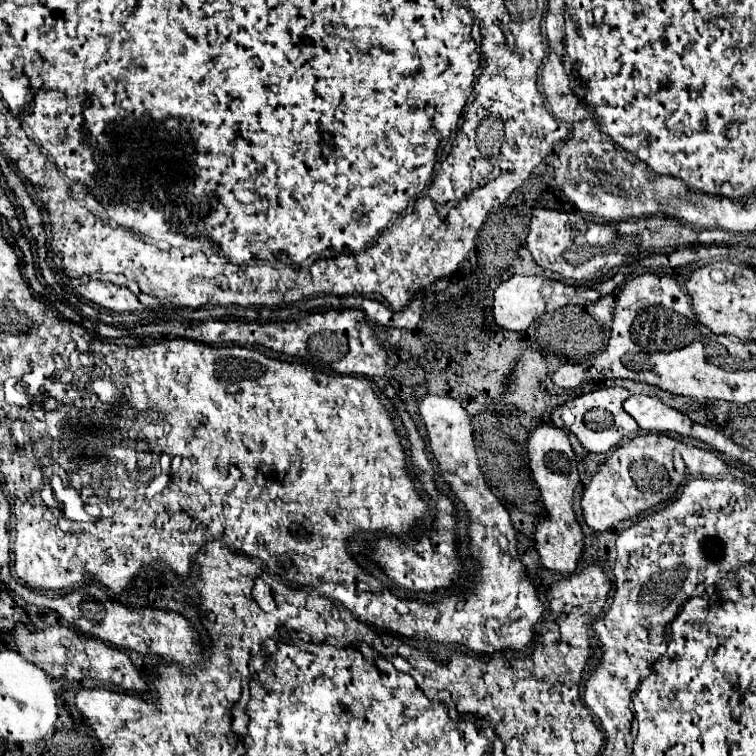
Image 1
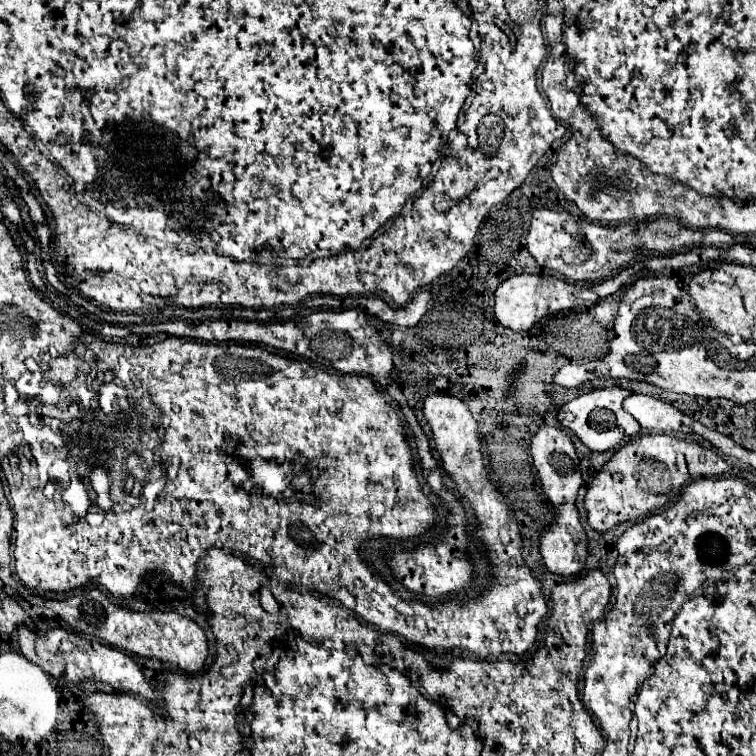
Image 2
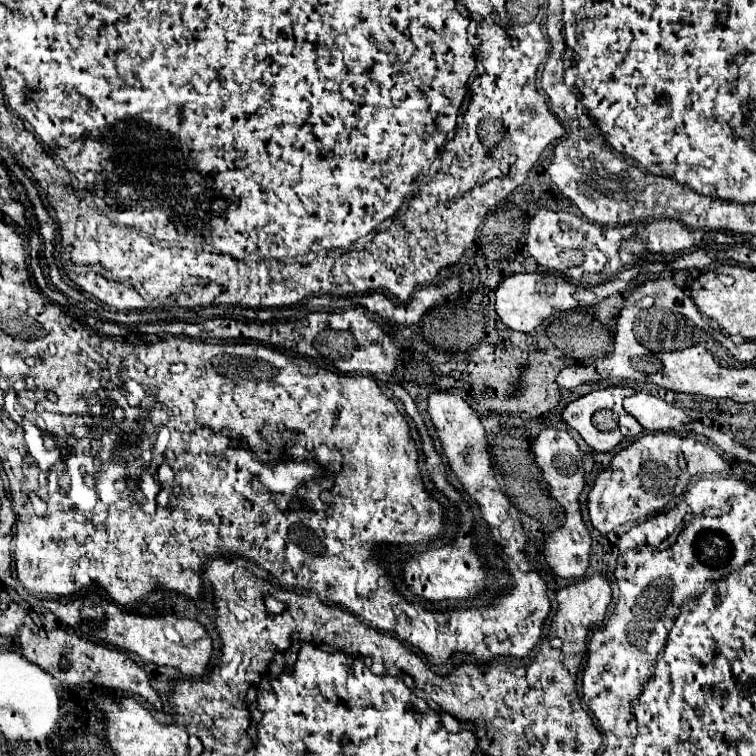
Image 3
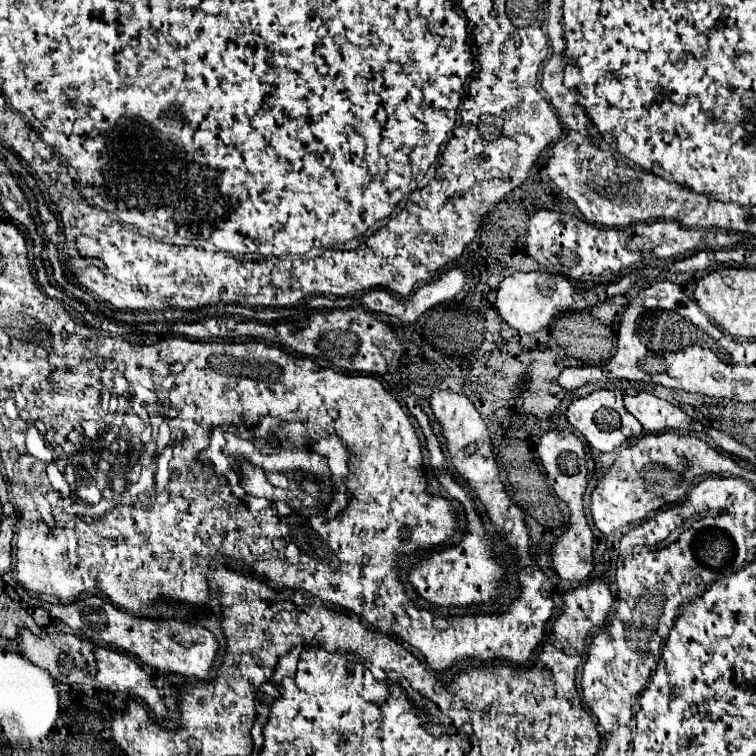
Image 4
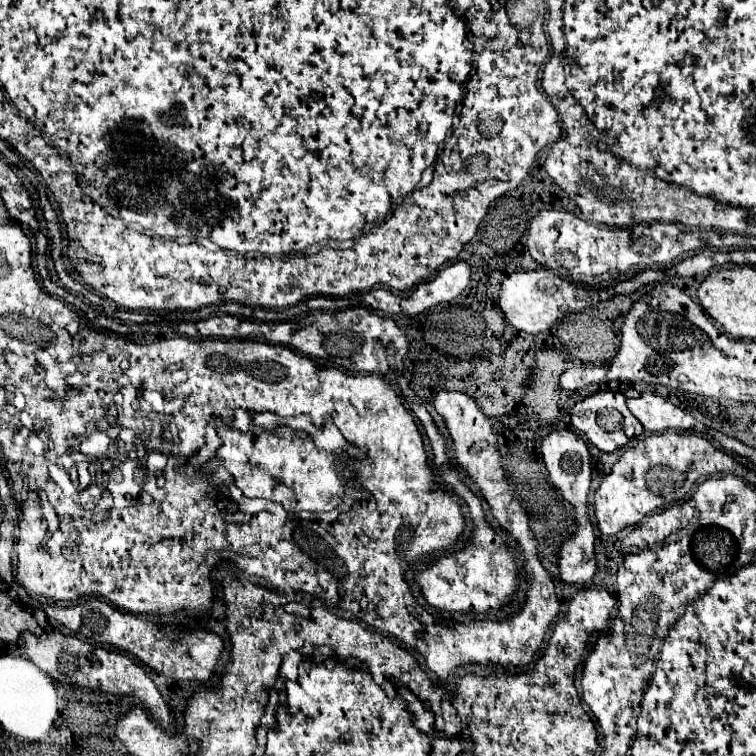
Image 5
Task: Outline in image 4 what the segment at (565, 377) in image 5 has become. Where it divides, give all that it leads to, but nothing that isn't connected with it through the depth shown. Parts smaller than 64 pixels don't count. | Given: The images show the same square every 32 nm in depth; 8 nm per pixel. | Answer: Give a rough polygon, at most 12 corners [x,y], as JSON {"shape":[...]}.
{"shape":[[566,368],[558,384],[566,390],[592,382],[592,368]]}

